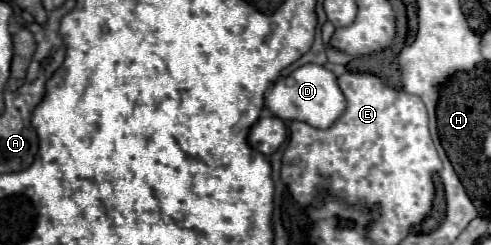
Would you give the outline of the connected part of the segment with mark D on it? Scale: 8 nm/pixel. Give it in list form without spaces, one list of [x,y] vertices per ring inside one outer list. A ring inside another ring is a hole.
[[[305,64],[293,70],[289,76],[279,78],[265,94],[267,108],[281,120],[305,122],[313,128],[329,128],[345,110],[345,98],[337,86],[337,78],[323,66]]]

